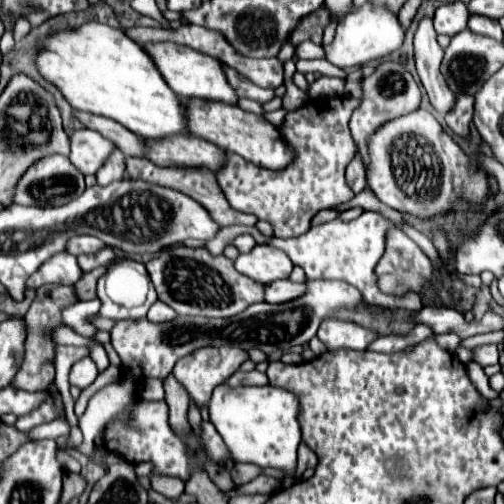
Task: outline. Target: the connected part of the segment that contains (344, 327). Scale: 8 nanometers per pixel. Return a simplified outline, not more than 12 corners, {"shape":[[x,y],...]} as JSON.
{"shape":[[323,321],[317,337],[333,349],[365,351],[373,331]]}

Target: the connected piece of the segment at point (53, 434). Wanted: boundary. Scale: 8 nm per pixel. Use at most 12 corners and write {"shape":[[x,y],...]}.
{"shape":[[65,419],[39,425],[31,431],[33,439],[59,439],[69,435]]}

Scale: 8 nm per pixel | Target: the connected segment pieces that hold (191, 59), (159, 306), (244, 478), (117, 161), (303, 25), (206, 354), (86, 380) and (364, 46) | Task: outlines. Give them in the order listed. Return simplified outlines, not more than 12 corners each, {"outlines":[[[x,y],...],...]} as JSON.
{"outlines":[[[171,41],[143,45],[181,97],[235,105],[217,59]],[[155,301],[147,319],[153,323],[177,317],[169,305]],[[237,463],[231,469],[235,485],[243,485],[261,475],[261,467]],[[115,149],[97,183],[109,185],[125,177],[125,155]],[[323,5],[299,23],[289,41],[321,45],[329,11]],[[197,349],[173,367],[195,403],[207,405],[249,353]],[[91,357],[71,367],[69,381],[85,389],[95,381],[97,367]],[[385,7],[345,15],[325,59],[361,67],[403,45]]]}

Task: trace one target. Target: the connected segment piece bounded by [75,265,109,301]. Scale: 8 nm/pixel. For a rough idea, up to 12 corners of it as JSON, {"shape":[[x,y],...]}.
{"shape":[[107,267],[85,273],[77,281],[75,294],[79,300],[87,301],[97,297],[97,277]]}

